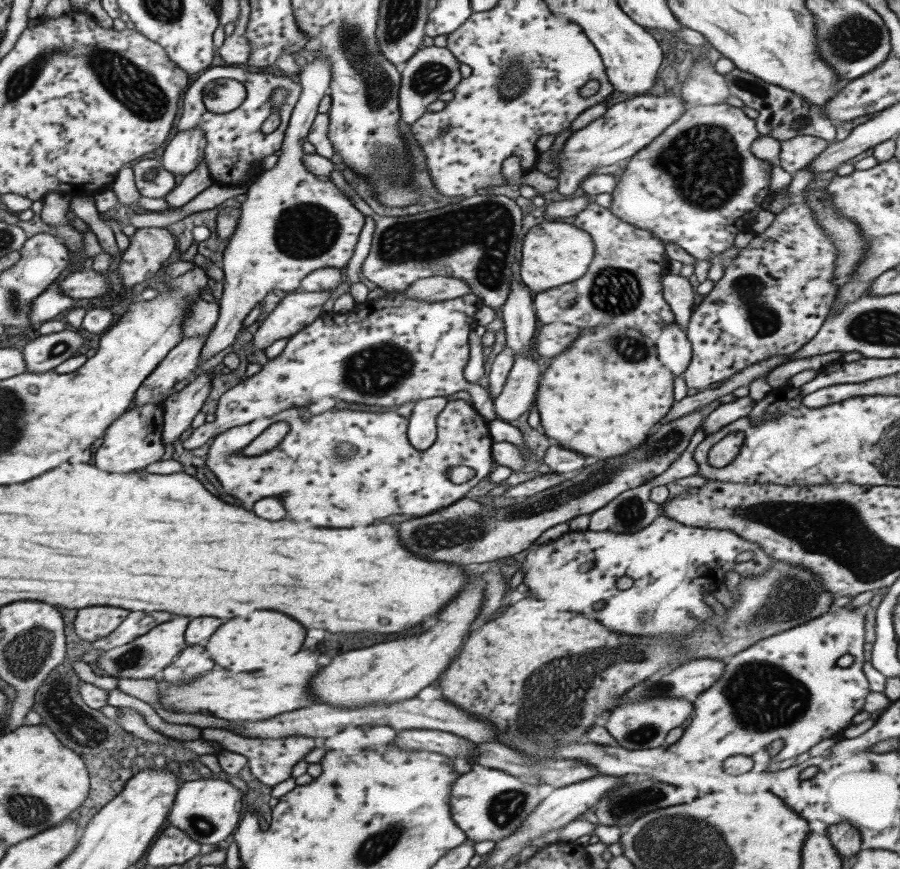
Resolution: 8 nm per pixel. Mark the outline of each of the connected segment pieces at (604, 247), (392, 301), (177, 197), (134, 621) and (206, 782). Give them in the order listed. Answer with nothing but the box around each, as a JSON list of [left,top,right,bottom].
[[532,202,674,341],[182,292,496,451],[164,160,213,208],[91,612,171,652],[168,777,243,845]]

